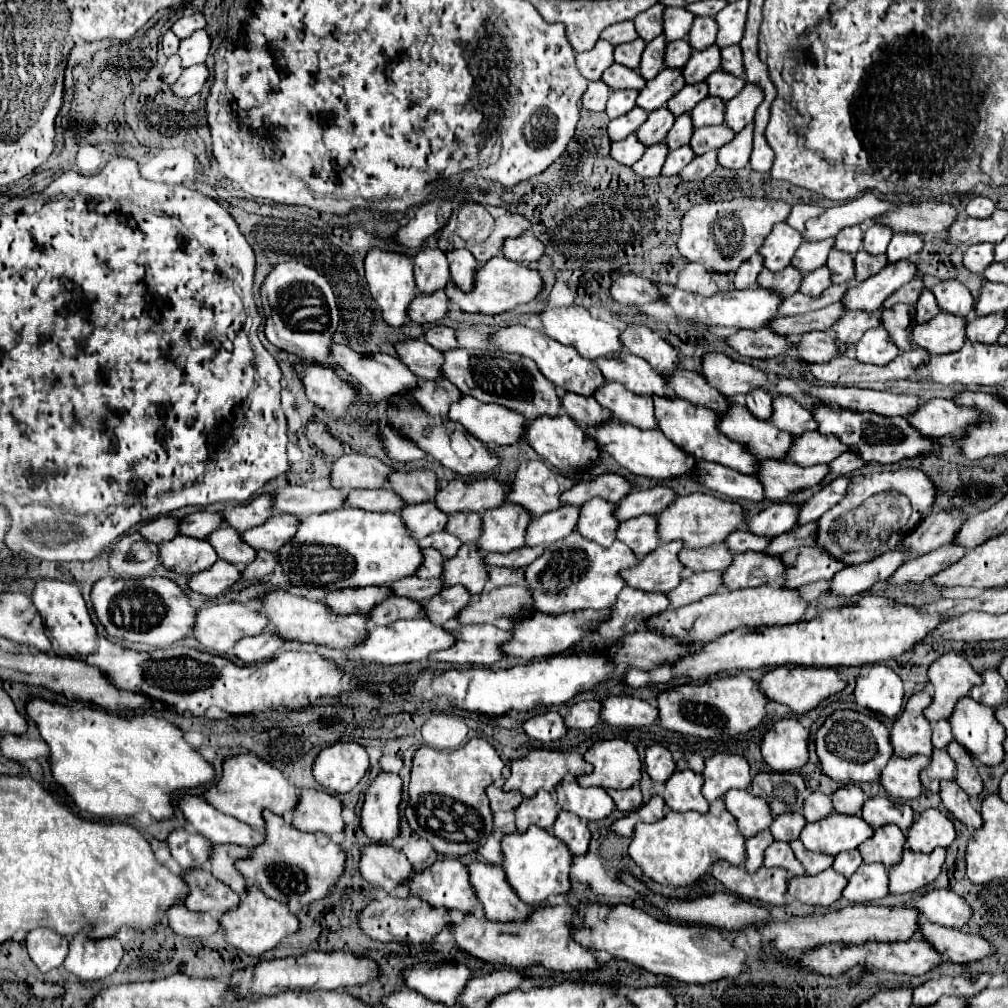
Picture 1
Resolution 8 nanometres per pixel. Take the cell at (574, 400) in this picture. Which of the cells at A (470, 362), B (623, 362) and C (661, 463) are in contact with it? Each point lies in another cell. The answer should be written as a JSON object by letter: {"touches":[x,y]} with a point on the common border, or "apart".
{"A":{"touches":[560,401]},"B":"apart","C":{"touches":[599,425]}}

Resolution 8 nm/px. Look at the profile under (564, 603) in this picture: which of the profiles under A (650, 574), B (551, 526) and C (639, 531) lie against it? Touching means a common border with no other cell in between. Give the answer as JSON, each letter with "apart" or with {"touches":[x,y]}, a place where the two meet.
{"A":{"touches":[626,568]},"B":{"touches":[560,539]},"C":{"touches":[628,547]}}

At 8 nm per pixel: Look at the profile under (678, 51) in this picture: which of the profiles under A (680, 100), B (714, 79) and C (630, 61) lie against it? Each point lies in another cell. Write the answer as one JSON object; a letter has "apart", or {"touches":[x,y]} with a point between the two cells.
{"A":"apart","B":"apart","C":"apart"}

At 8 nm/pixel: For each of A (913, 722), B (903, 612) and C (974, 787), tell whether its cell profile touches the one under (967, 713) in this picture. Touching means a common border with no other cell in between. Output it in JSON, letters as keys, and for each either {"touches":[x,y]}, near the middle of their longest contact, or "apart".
{"A":"apart","B":"apart","C":{"touches":[965,748]}}

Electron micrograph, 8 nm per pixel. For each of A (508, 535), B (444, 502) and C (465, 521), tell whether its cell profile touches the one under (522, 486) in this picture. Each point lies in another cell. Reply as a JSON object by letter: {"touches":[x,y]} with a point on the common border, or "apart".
{"A":{"touches":[520,506]},"B":{"touches":[508,492]},"C":"apart"}

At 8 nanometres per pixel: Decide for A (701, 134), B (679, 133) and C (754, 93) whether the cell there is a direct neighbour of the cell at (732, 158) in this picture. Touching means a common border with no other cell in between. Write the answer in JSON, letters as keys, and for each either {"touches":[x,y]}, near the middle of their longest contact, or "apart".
{"A":{"touches":[727,142]},"B":"apart","C":{"touches":[745,126]}}

